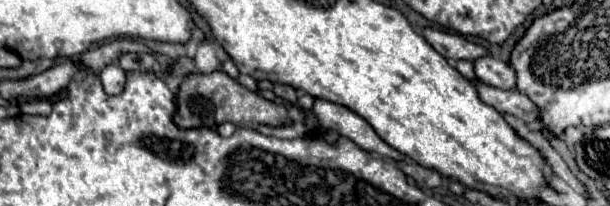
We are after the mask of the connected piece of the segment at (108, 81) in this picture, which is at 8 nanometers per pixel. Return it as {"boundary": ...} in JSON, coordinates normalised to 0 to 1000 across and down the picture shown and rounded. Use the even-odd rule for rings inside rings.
{"boundary":[[[179,311],[166,359],[162,359],[166,398],[169,398],[169,427],[175,456],[195,456],[202,447],[202,417],[205,417],[205,340],[198,320],[189,320],[189,311]]]}

